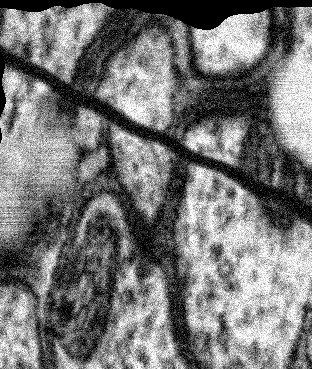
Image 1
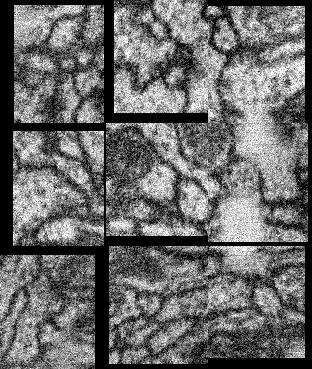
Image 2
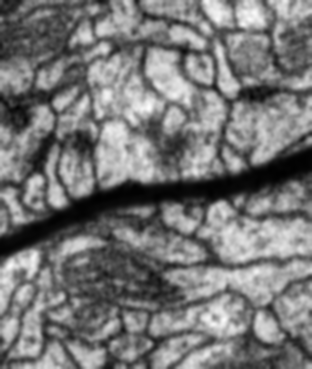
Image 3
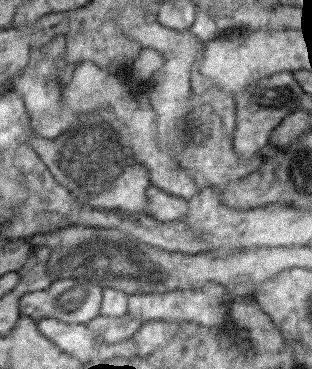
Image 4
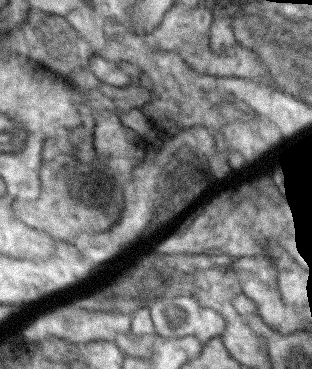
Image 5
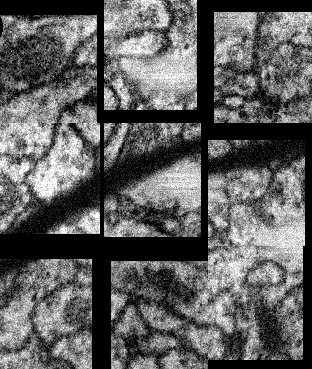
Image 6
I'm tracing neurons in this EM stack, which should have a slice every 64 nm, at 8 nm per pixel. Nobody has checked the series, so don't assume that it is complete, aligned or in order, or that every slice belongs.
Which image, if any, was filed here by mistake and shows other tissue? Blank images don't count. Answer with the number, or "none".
1

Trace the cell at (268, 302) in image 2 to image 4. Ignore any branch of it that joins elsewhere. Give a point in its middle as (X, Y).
(246, 316)

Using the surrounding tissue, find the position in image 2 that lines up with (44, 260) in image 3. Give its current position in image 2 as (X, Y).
(48, 261)

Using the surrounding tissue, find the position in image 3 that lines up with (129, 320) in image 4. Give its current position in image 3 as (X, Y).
(148, 337)

